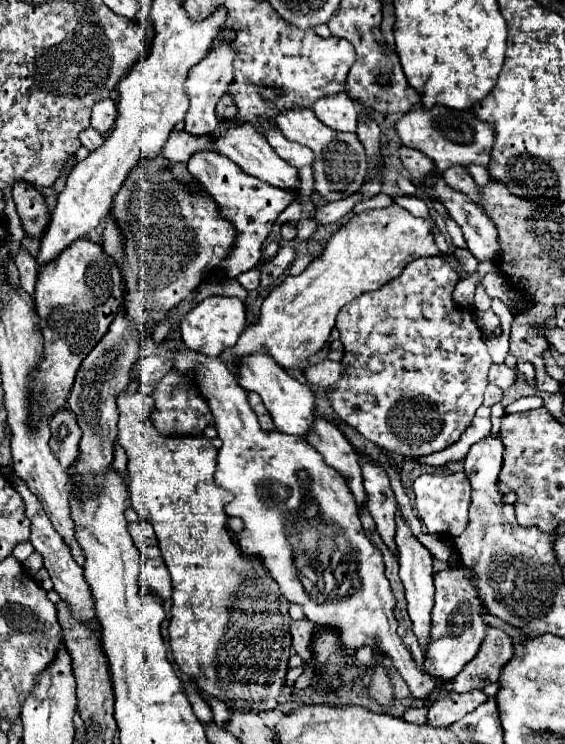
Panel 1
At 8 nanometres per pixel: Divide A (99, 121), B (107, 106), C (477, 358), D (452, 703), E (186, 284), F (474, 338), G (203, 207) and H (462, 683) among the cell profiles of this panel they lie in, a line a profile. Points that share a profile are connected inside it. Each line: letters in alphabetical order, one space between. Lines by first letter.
A B
C F
D
E G
H

